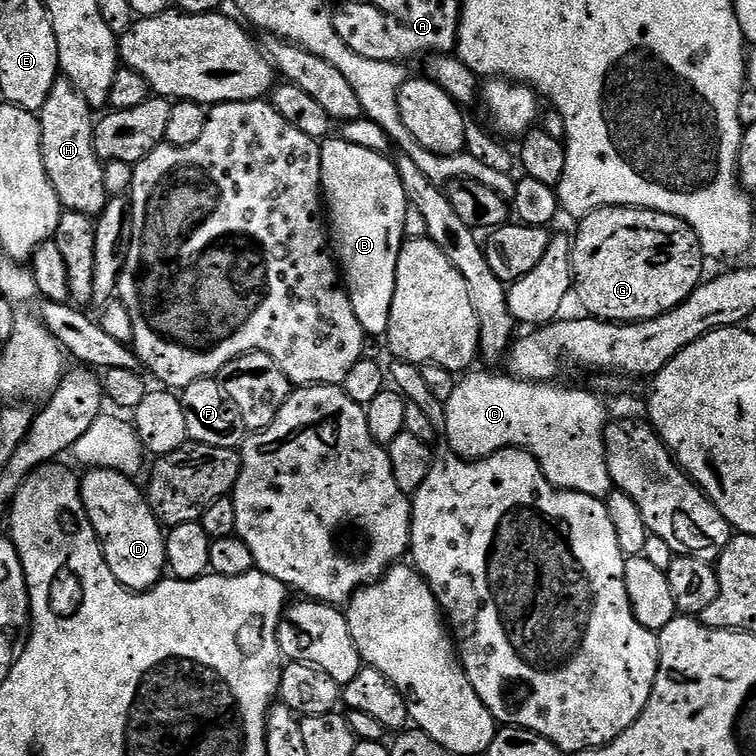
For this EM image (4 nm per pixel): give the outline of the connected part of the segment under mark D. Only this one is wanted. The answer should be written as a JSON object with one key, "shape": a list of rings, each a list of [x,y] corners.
{"shape":[[[94,468],[83,473],[80,497],[114,578],[133,592],[147,592],[166,576],[166,532],[150,510],[147,495],[136,482],[120,472]]]}

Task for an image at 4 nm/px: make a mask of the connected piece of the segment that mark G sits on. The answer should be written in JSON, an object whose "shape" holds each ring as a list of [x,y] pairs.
{"shape":[[[599,208],[589,216],[579,221],[580,229],[574,232],[572,241],[572,279],[574,281],[574,296],[580,299],[580,304],[585,308],[589,317],[598,320],[611,320],[613,324],[636,324],[640,320],[653,320],[670,310],[674,310],[689,296],[698,285],[702,283],[705,275],[704,263],[706,257],[700,249],[700,238],[685,220],[671,216],[665,212],[651,212],[648,208]]]}

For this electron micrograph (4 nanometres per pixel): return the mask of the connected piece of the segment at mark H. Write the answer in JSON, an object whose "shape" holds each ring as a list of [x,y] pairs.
{"shape":[[[58,78],[46,102],[40,107],[38,115],[42,130],[42,162],[46,166],[50,186],[54,186],[54,194],[58,194],[61,209],[99,218],[102,210],[108,205],[110,197],[106,190],[106,178],[104,177],[105,161],[100,160],[94,150],[94,130],[97,117],[94,115],[90,102],[82,98],[82,94],[69,80]]]}

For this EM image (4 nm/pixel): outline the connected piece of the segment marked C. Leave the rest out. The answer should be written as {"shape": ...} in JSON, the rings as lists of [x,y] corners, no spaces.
{"shape":[[[484,370],[488,372],[469,371],[467,374],[461,375],[457,379],[454,386],[454,394],[450,394],[450,398],[444,404],[444,423],[442,425],[442,436],[448,439],[447,447],[456,456],[460,456],[464,460],[485,460],[487,456],[493,456],[495,452],[503,452],[506,448],[519,448],[525,452],[530,452],[532,457],[540,464],[540,469],[544,472],[544,477],[550,481],[558,490],[565,492],[584,492],[588,496],[597,498],[607,497],[608,493],[613,491],[614,485],[610,478],[610,470],[606,466],[606,458],[604,457],[604,429],[609,423],[610,417],[604,409],[604,404],[592,392],[579,392],[576,388],[559,388],[556,382],[537,382],[535,380],[518,380],[511,374],[503,374],[504,376],[495,376],[495,371]]]}

